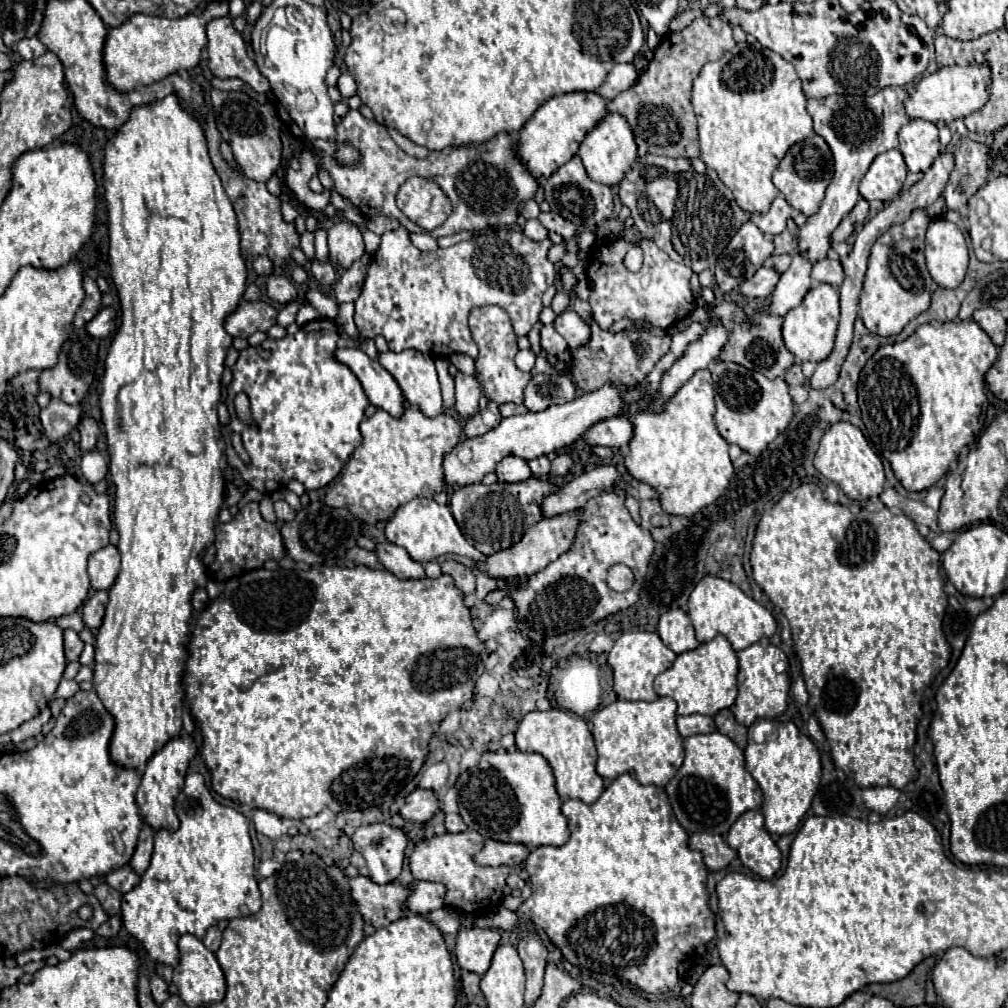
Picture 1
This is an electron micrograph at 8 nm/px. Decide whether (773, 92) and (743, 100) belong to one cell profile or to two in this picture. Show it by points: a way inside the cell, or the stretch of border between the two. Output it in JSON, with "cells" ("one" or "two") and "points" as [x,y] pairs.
{"cells":"one","points":[[762,105]]}

